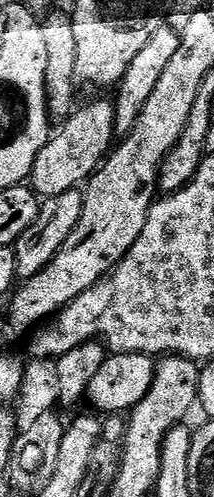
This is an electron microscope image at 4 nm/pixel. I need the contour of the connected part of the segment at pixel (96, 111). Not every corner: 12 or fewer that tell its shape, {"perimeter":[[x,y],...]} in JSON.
{"perimeter":[[111,98],[77,106],[30,176],[44,199],[87,184],[114,146]]}

